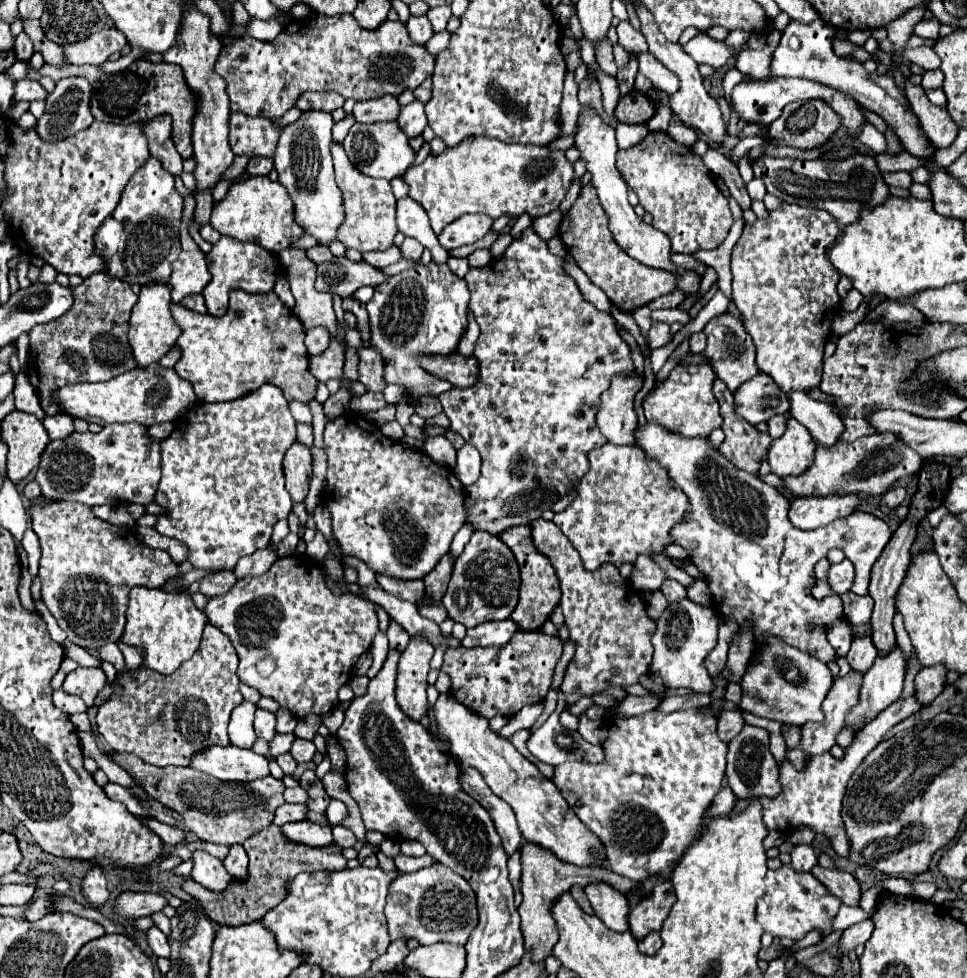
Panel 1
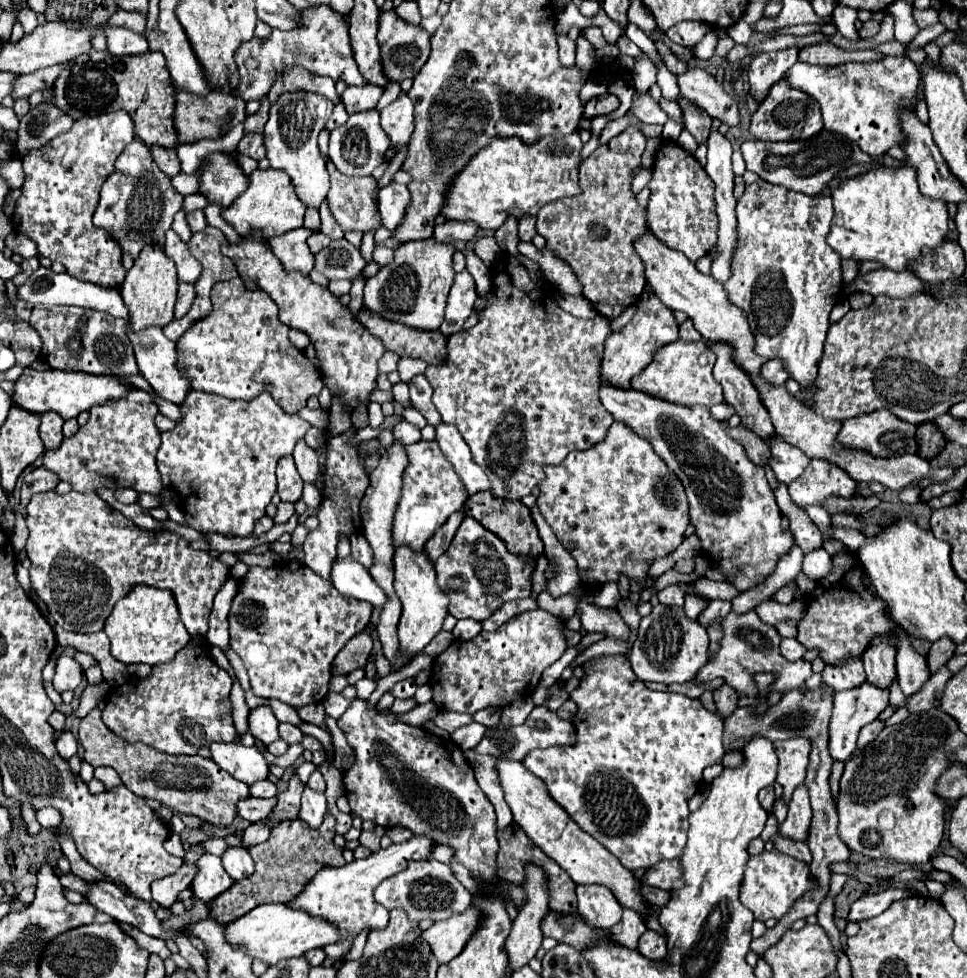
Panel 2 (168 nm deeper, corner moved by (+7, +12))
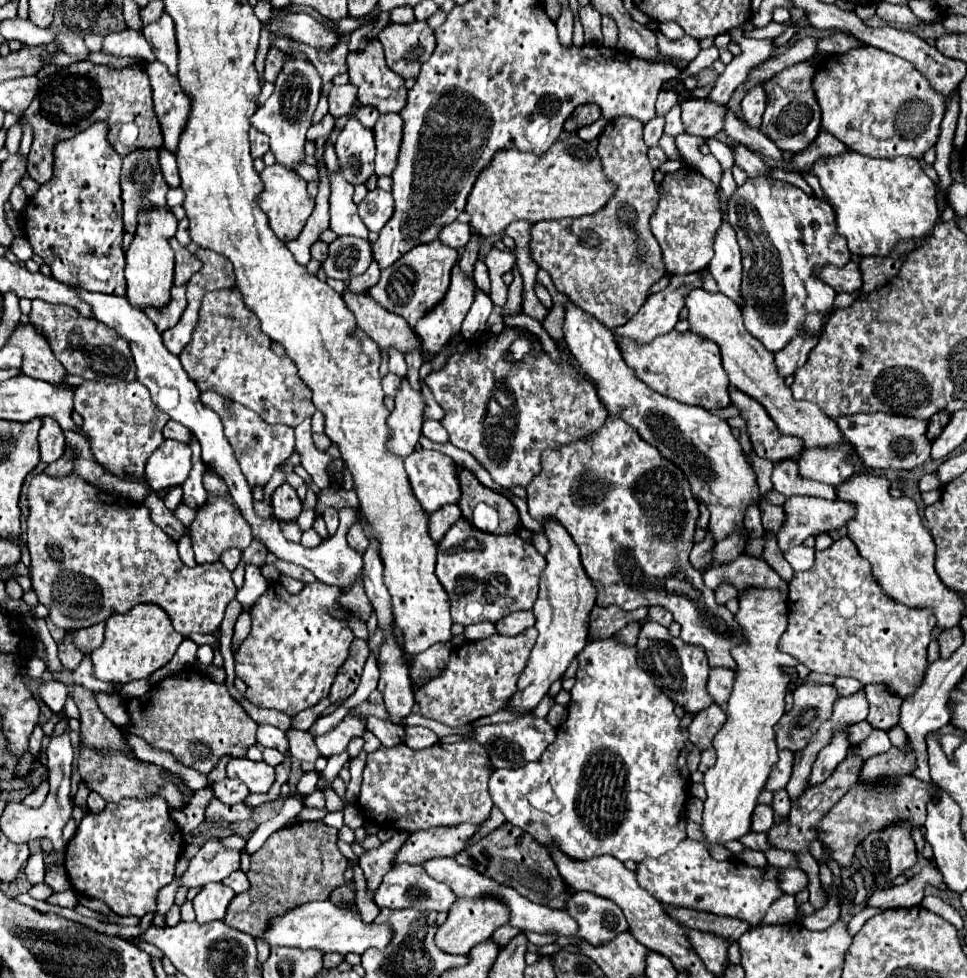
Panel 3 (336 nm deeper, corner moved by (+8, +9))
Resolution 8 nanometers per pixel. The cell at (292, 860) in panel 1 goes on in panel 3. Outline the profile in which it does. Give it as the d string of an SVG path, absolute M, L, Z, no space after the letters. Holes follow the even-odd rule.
M298 822L274 832L264 846L252 854L250 870L246 872L250 890L234 896L224 922L260 938L276 914L286 914L286 910L294 910L312 900L330 898L332 890L344 884L344 870L348 868L348 860L344 860L336 846L336 832L338 830L322 822Z

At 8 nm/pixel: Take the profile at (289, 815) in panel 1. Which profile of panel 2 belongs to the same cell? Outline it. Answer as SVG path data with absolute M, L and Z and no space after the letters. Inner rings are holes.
M249 797L249 799L241 801L241 803L237 803L237 811L239 811L239 815L243 819L253 823L253 821L265 819L273 811L275 805L277 805L277 797L271 797L271 799L257 799L257 797L251 799Z

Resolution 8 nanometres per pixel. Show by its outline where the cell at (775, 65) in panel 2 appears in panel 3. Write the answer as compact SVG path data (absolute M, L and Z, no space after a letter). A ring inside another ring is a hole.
M764 84L754 86L742 100L742 120L752 128L760 128L764 106L766 106L766 94L762 86Z

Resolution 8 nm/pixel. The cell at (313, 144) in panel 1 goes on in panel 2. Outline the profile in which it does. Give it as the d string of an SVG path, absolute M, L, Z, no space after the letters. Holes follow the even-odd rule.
M297 91L283 93L279 101L269 109L269 121L265 125L267 159L273 169L281 169L291 177L297 197L307 205L319 209L329 191L329 173L325 169L323 155L317 145L317 135L325 127L333 111L333 101L323 95Z

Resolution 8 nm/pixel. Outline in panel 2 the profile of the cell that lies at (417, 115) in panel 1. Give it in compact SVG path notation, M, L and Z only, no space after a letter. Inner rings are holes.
M401 93L391 105L387 105L381 111L381 127L391 137L391 145L395 149L401 149L411 139L415 127L415 115L413 115L413 103L405 93Z

